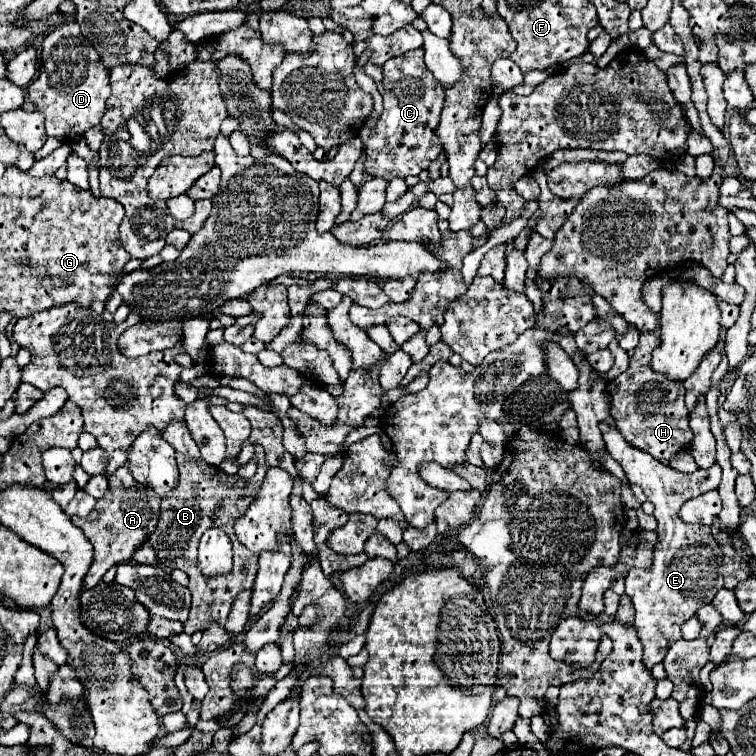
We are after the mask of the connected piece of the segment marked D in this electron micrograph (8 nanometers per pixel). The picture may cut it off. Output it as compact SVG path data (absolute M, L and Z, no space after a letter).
M76 21L62 23L44 37L38 77L28 85L28 99L36 111L46 115L46 135L76 143L82 135L100 123L104 101L110 95L108 69L100 63L96 49L82 37Z

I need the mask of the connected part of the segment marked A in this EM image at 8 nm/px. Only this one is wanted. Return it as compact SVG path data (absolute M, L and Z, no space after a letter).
M122 465L108 477L108 493L96 501L96 507L86 517L72 517L72 523L80 527L86 539L94 545L94 561L86 575L86 589L98 585L104 573L120 563L132 561L132 555L148 541L156 529L160 513L160 499L150 489L138 485L128 471L128 465Z

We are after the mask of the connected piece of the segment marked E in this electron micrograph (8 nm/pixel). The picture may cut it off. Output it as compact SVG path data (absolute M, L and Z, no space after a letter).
M600 423L600 431L606 441L608 453L622 465L626 479L634 485L640 485L648 501L654 503L654 517L658 521L658 541L654 545L652 565L648 569L630 569L626 575L626 595L630 595L636 617L634 627L644 645L644 665L652 669L656 663L662 663L666 651L672 643L682 639L682 623L688 621L702 605L710 603L718 589L724 587L722 567L724 555L718 547L718 541L712 537L710 527L706 525L688 525L678 517L678 509L692 497L702 495L710 489L716 489L720 483L720 467L712 465L710 469L700 469L694 473L674 471L670 465L662 465L650 453L638 451L624 441L624 435Z

